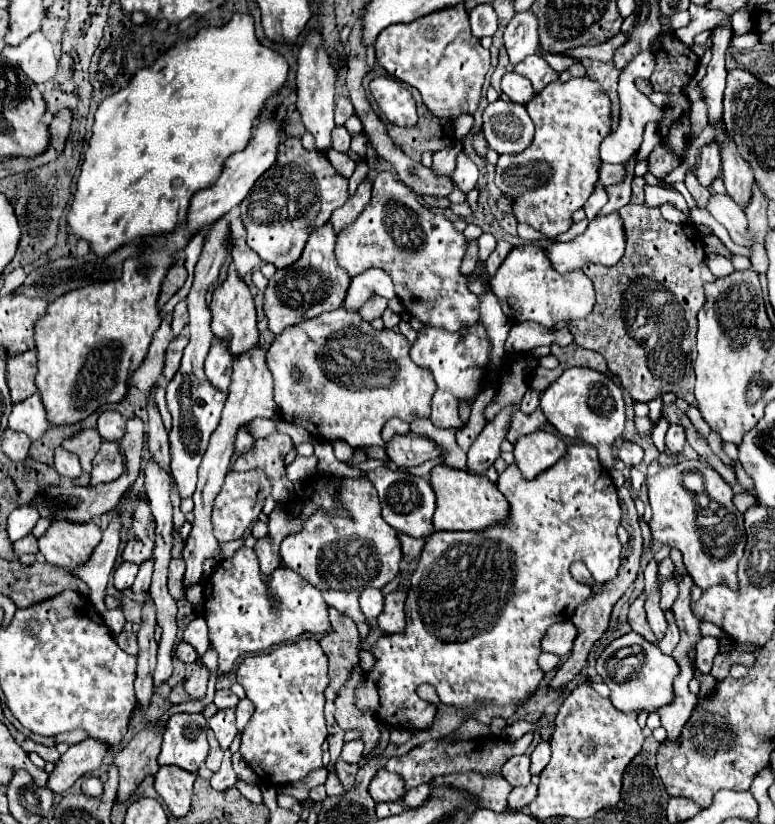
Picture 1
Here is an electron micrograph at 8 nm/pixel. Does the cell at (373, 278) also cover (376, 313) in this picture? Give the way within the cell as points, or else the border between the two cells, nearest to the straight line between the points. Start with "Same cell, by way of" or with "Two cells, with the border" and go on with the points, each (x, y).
Two cells, with the border (359, 313), (361, 306), (364, 306), (365, 302), (369, 301), (369, 298), (372, 298), (376, 295), (379, 295), (379, 297), (384, 297), (388, 301)

